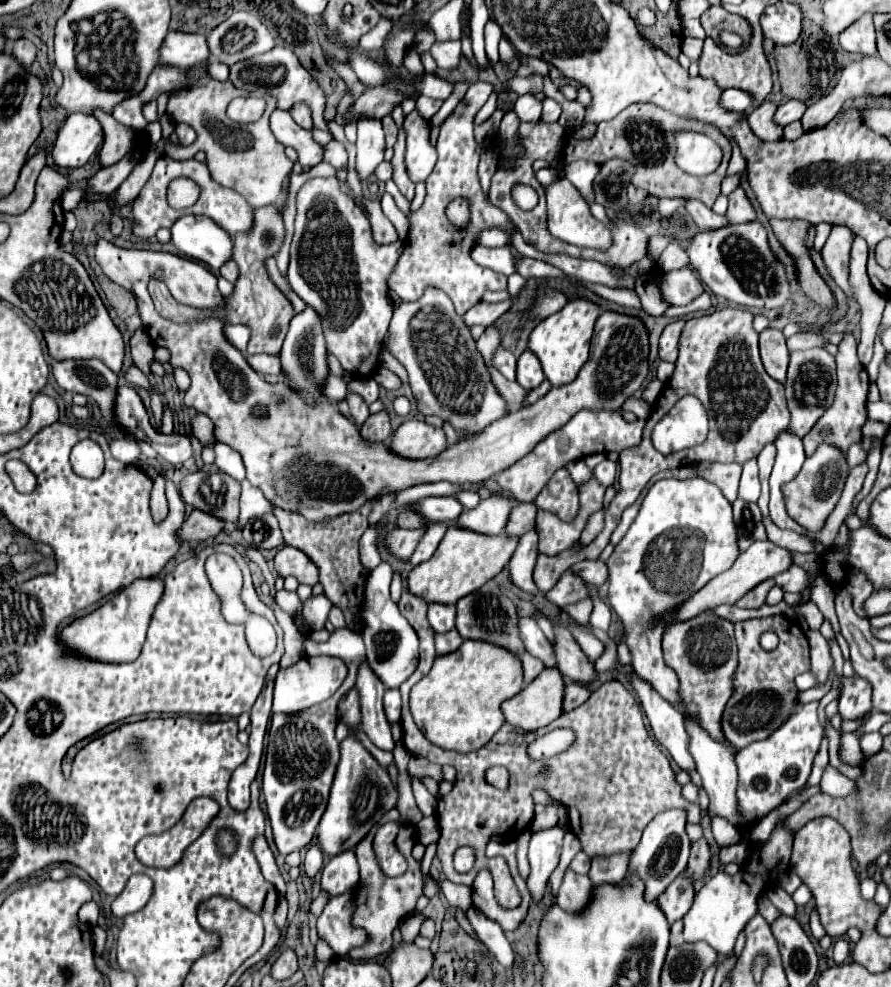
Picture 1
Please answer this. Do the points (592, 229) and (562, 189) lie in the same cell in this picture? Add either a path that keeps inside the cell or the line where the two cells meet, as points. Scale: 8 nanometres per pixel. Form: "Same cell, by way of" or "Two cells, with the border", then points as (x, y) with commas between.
Same cell, by way of (579, 233), (569, 210)

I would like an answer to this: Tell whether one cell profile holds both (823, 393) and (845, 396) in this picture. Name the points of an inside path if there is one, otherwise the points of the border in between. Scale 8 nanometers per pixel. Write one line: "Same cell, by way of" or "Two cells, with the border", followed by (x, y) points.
Two cells, with the border (802, 439), (819, 421), (819, 418), (822, 418), (823, 414), (833, 405), (838, 386), (834, 355)

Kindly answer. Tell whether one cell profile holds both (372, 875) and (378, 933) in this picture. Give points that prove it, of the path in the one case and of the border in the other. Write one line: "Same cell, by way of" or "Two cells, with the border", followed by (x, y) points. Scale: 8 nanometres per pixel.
Same cell, by way of (373, 904)

